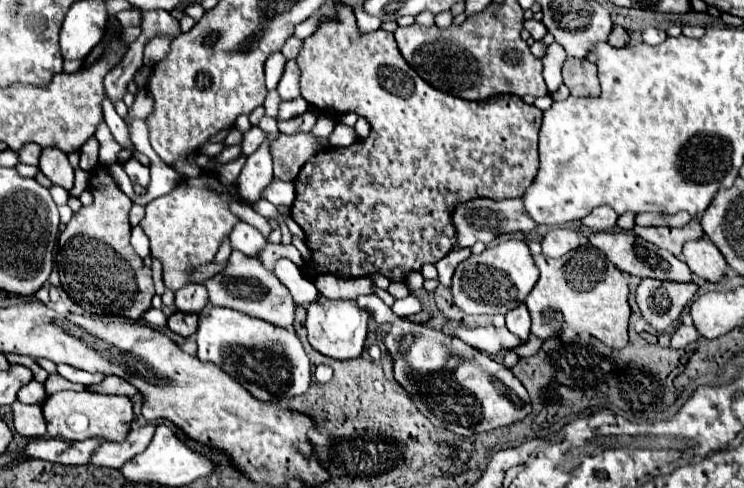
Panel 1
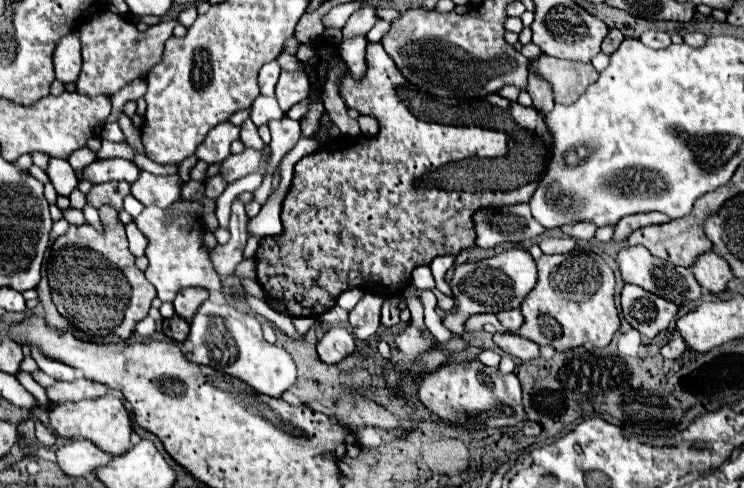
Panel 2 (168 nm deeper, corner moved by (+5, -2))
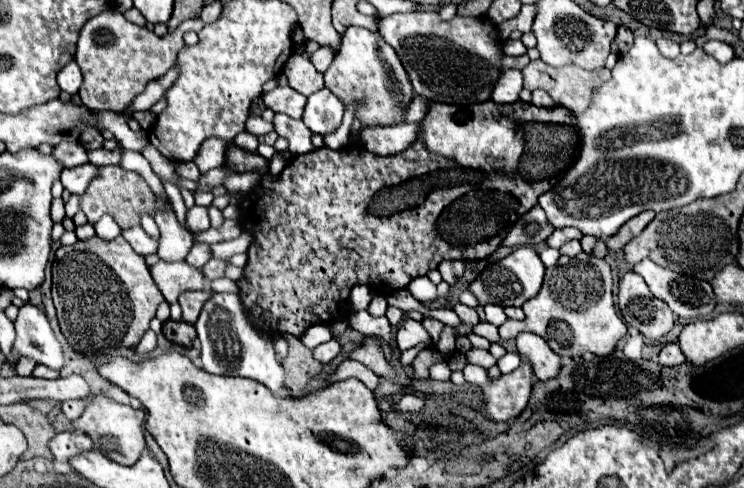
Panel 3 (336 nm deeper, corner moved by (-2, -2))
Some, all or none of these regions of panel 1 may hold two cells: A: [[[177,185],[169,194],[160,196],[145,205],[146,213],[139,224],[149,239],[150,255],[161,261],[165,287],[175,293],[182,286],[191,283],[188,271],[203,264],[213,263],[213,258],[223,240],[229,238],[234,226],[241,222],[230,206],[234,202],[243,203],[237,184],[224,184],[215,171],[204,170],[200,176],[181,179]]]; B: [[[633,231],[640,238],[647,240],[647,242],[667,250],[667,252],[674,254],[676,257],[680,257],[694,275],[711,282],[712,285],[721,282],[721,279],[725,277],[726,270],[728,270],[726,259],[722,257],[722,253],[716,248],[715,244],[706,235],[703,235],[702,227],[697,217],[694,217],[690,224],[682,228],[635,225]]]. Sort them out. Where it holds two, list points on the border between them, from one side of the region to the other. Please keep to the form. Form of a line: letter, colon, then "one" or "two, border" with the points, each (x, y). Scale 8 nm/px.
A: one
B: two, border (702, 234), (699, 238), (688, 240), (682, 246), (680, 256)

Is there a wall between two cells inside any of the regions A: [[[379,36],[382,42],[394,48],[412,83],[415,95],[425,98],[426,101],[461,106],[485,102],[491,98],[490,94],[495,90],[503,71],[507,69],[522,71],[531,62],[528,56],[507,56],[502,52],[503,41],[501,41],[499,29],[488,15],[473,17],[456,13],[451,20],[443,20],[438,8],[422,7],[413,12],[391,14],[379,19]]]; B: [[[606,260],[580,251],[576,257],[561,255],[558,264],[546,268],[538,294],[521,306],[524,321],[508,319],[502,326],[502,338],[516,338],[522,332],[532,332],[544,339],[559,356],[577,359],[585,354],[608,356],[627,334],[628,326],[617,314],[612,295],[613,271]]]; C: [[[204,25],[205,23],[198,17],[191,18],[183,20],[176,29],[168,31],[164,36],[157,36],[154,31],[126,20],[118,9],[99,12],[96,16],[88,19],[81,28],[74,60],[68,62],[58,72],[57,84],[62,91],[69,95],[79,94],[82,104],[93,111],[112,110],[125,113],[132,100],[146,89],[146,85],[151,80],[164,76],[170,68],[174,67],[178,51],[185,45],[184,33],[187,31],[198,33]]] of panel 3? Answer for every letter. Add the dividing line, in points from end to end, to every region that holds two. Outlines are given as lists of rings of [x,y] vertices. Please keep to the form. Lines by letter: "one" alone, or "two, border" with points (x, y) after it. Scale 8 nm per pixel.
A: one
B: one
C: two, border (74, 59), (82, 74), (81, 84), (77, 93)

